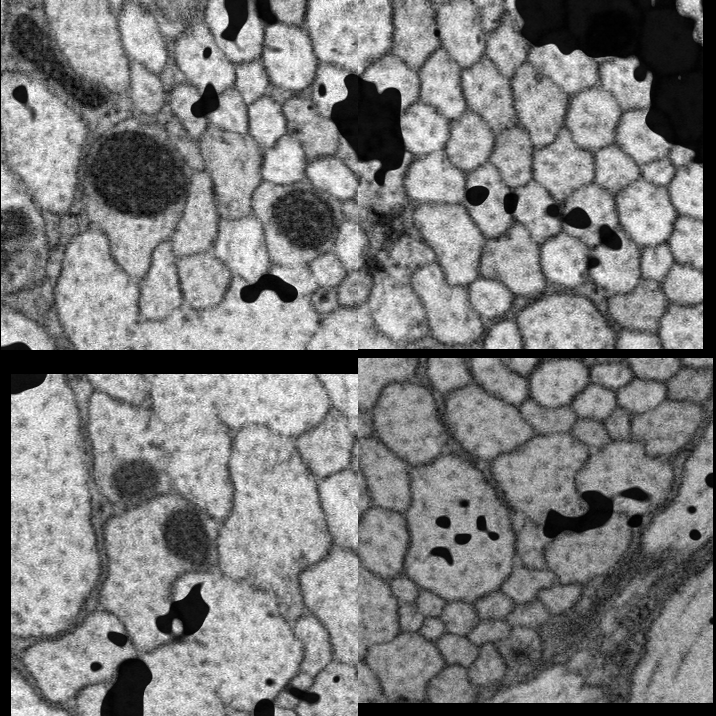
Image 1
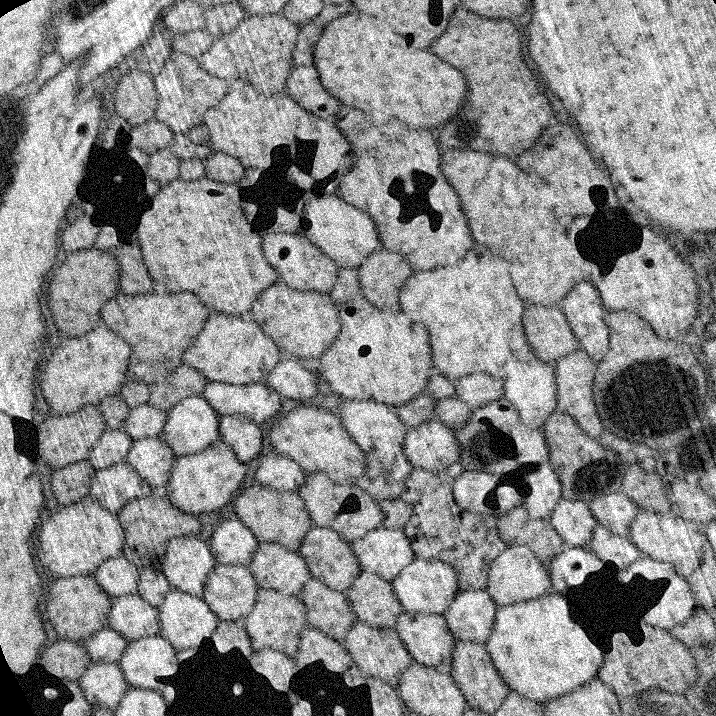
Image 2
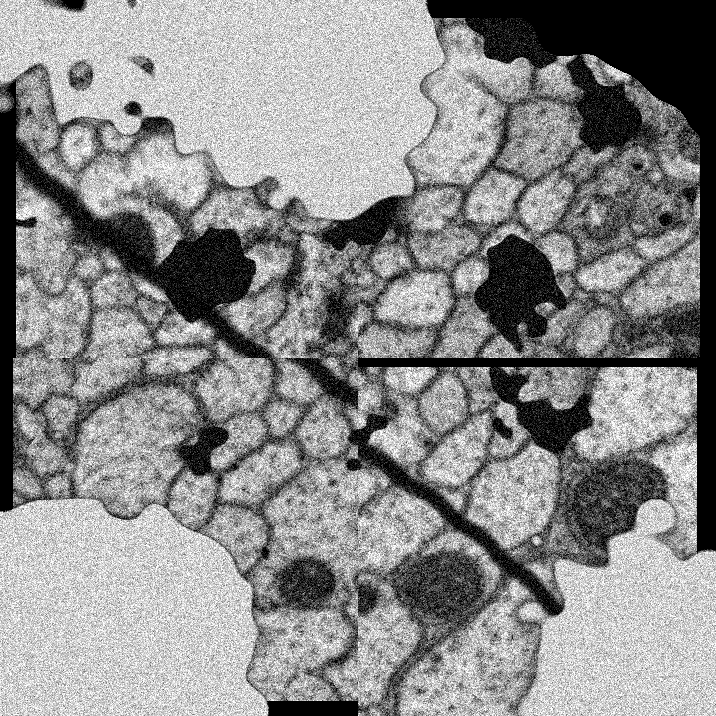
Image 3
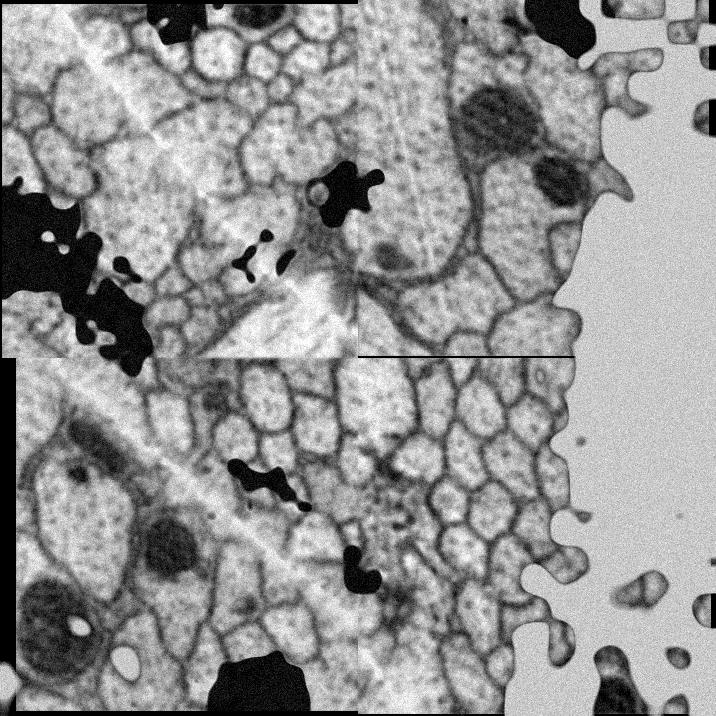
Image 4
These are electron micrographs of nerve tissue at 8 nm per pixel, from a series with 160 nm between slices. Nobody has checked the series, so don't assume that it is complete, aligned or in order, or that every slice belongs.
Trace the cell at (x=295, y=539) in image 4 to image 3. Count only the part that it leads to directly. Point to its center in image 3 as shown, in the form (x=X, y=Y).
(x=423, y=296)

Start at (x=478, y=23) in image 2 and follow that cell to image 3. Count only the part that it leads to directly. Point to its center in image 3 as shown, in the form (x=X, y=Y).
(x=370, y=634)

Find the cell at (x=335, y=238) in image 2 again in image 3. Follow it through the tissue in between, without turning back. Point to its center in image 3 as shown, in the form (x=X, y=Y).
(x=256, y=476)

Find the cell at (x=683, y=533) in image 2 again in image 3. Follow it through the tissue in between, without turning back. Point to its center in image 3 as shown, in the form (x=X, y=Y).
(x=552, y=253)

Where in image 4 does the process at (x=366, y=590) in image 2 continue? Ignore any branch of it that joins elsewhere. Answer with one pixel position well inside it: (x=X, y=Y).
(x=491, y=509)

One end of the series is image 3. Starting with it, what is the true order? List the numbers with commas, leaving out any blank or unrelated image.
3, 4, 1, 2

